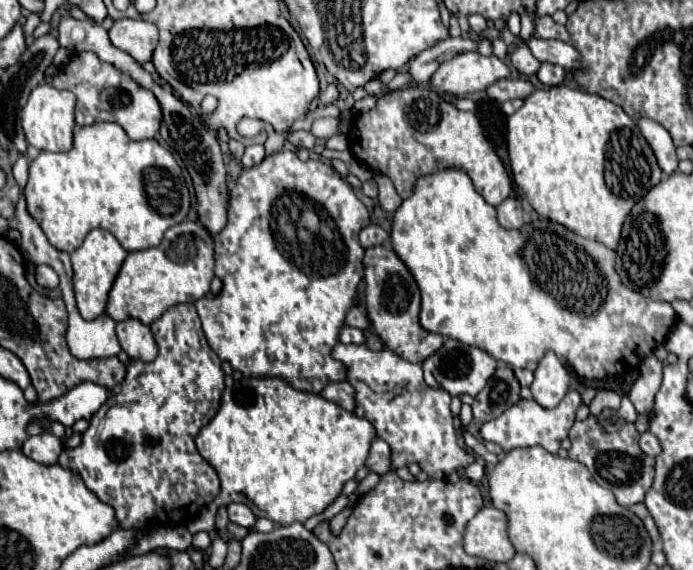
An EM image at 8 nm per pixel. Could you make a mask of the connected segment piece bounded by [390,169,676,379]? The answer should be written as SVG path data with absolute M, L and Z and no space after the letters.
M444 169L444 171L436 171L436 173L430 173L430 175L422 175L418 177L414 189L412 189L412 195L408 199L402 201L402 205L392 213L392 233L390 233L390 241L392 241L392 249L396 251L396 255L404 261L404 265L410 269L414 281L418 283L418 289L422 293L422 309L420 309L420 325L426 329L426 331L432 331L432 333L440 333L444 337L452 337L452 339L458 339L462 341L464 345L470 345L470 347L478 347L478 349L484 349L486 353L490 353L494 359L498 361L504 361L508 365L512 365L514 369L530 369L534 371L538 361L542 359L542 355L546 351L554 351L558 357L566 359L578 375L586 377L586 379L604 379L606 375L610 373L618 373L618 365L620 365L620 371L622 369L634 369L642 363L642 359L656 347L656 345L662 345L672 329L672 325L676 323L676 313L672 309L670 303L664 303L664 301L652 301L648 297L642 297L640 293L628 289L626 285L620 283L618 279L618 273L614 269L614 259L616 259L616 253L610 251L608 247L604 247L602 243L598 241L590 241L590 239L584 239L576 233L572 233L570 229L554 223L554 221L548 221L548 219L538 219L538 221L532 221L528 223L528 233L526 233L526 227L520 231L520 229L502 229L498 227L498 221L496 221L496 209L492 205L488 205L474 189L470 177L460 171L460 169Z

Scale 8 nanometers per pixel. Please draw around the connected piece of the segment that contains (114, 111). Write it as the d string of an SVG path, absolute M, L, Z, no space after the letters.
M92 51L74 53L70 61L54 75L54 87L68 89L76 95L76 123L92 125L94 121L114 121L124 127L130 139L144 141L154 139L160 131L160 101L150 89L140 89L128 73L108 65L96 57Z

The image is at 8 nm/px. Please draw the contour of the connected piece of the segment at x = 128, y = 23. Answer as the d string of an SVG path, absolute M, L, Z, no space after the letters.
M144 19L114 21L108 33L110 33L112 45L122 49L130 57L134 57L138 63L148 61L154 53L154 47L158 45L158 29Z

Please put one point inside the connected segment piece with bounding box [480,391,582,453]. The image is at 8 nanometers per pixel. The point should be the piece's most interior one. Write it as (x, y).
(525, 424)

